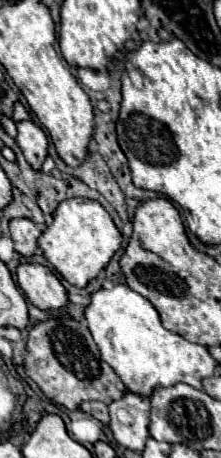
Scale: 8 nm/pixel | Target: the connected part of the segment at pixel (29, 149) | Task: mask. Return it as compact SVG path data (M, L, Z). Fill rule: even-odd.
M22 120L16 126L18 126L16 142L18 142L20 150L24 152L24 158L32 164L32 168L40 170L40 166L46 158L46 152L48 152L48 136L32 120Z

